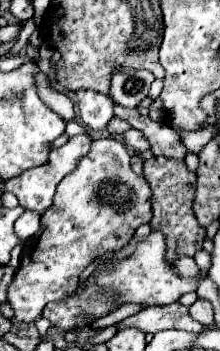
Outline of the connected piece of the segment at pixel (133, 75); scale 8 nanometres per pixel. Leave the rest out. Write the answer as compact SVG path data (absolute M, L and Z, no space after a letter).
M117 70L111 82L111 98L127 108L137 108L149 94L155 76L149 70Z

